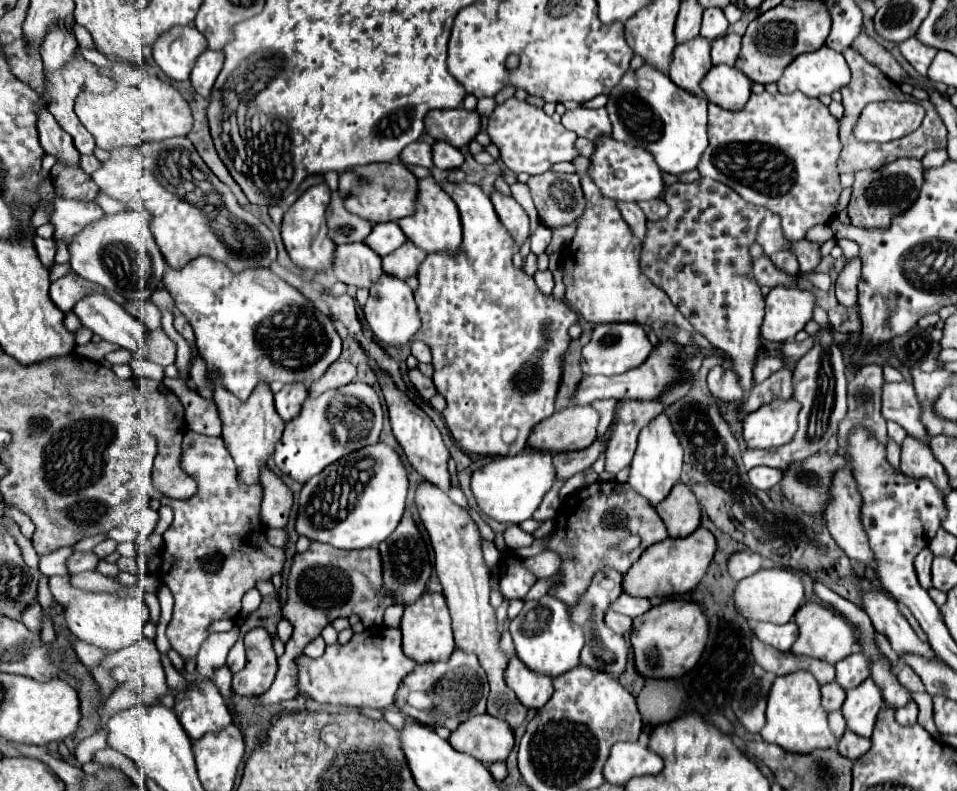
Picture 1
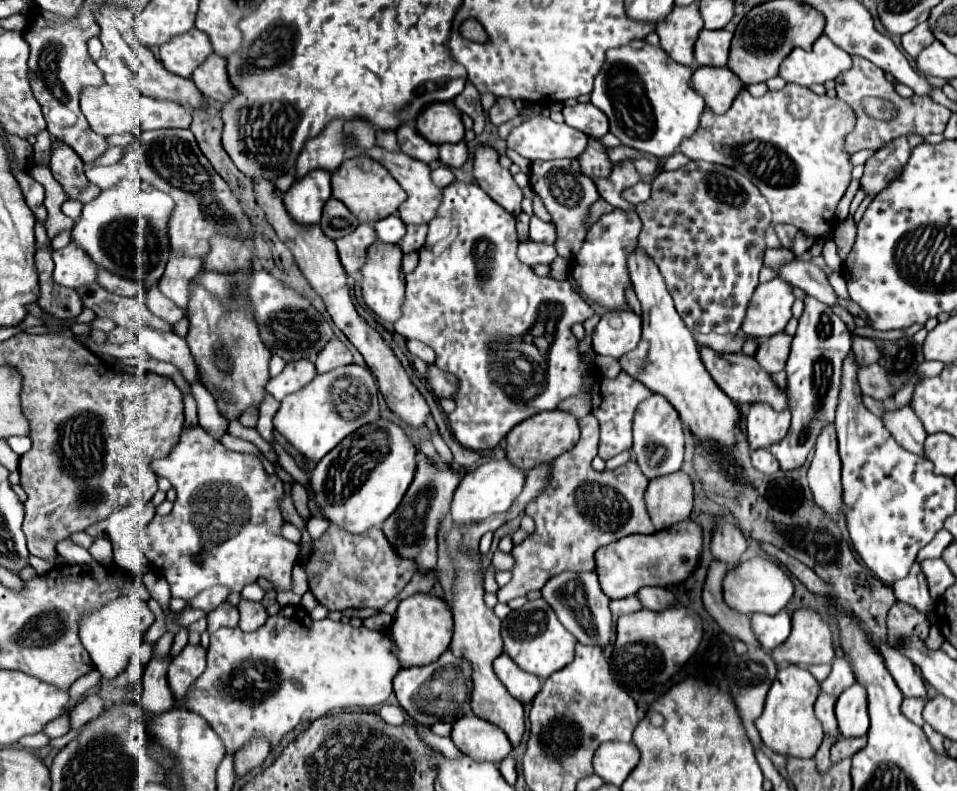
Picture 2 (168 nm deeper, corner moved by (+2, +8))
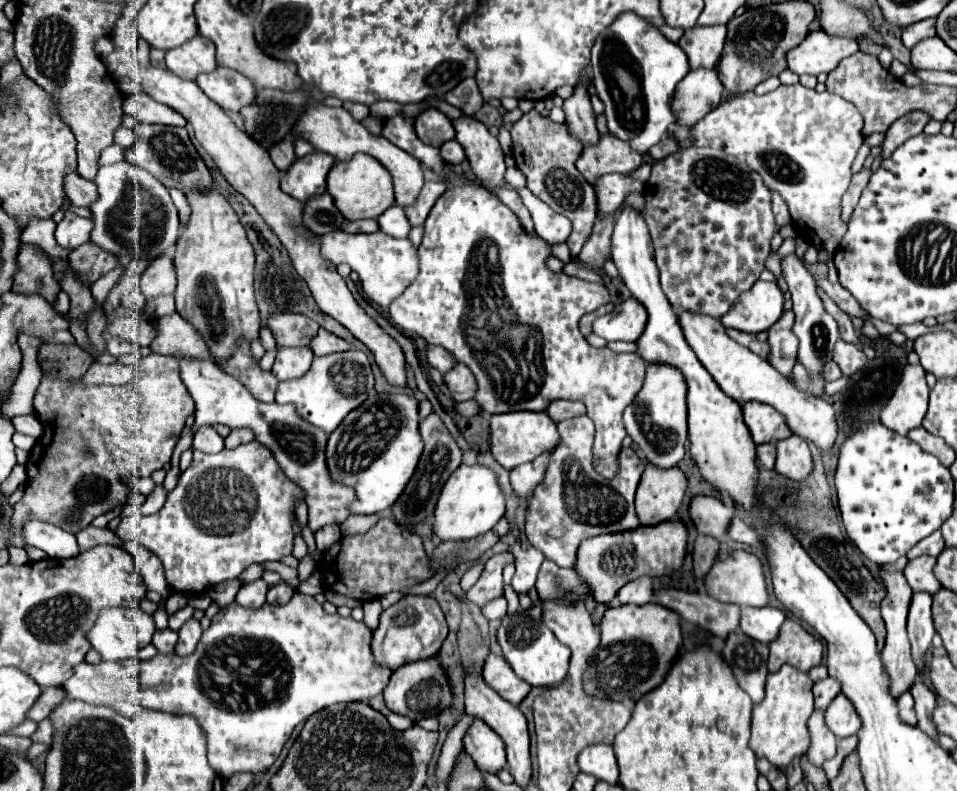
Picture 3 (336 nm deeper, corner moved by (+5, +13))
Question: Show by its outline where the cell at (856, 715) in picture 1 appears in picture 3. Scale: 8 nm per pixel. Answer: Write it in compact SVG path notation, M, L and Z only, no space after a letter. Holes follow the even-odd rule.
M839 694L831 706L825 712L825 724L827 728L837 736L837 738L845 738L845 736L853 736L857 734L857 730L861 728L861 720L859 714L855 712L853 704L847 700L845 694Z

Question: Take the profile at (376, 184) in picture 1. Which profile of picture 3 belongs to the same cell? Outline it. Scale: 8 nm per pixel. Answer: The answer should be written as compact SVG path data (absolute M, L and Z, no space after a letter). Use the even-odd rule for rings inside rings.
M355 154L349 162L337 162L327 176L327 192L333 196L335 206L347 220L379 218L389 206L395 204L391 174L367 154Z

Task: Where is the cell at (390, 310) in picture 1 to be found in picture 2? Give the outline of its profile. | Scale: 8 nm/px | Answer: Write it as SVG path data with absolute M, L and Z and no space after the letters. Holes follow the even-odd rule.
M376 241L370 247L368 253L368 261L362 267L362 297L364 303L372 309L372 313L376 313L376 317L380 317L386 323L394 323L398 321L398 317L402 315L402 305L404 305L404 273L402 273L402 251L396 245L386 245Z

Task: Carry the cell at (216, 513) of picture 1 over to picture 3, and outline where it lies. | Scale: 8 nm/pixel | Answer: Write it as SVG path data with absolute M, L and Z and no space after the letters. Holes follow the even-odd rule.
M259 442L241 444L235 450L225 448L217 454L195 450L193 462L185 472L181 472L179 482L167 494L163 508L141 518L141 544L161 558L167 584L173 590L185 594L203 594L223 580L239 578L239 574L255 562L279 560L291 554L295 538L291 522L295 518L295 506L299 500L305 500L305 492L281 472L273 454Z

